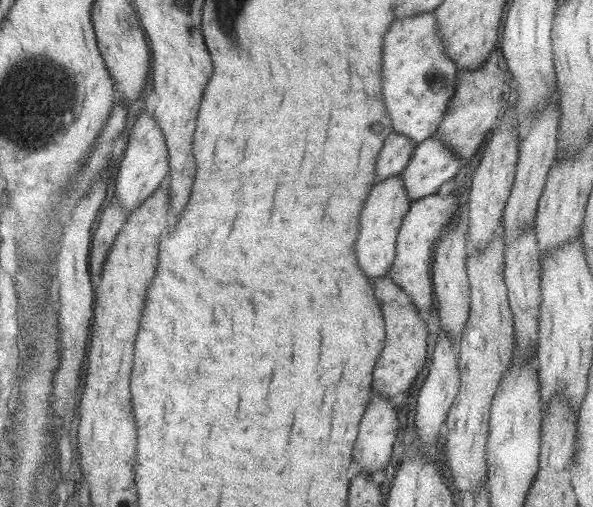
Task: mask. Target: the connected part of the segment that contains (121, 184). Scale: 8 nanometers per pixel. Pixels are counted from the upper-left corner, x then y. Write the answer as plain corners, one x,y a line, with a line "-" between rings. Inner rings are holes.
145,110
138,116
133,130
129,132
126,138
126,142
125,158
118,168
116,178
115,197
130,215
133,211
141,208
149,196
163,184
163,180
170,176
170,156
168,140
161,130
161,126
157,124
155,114
151,116

